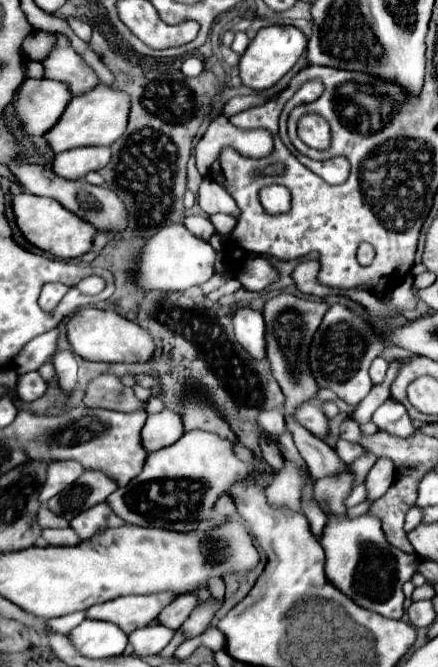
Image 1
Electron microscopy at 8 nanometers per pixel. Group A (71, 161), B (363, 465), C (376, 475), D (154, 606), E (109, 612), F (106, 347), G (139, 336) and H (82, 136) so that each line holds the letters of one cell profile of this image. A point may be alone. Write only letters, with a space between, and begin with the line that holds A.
A
B
C
D E
F G
H

